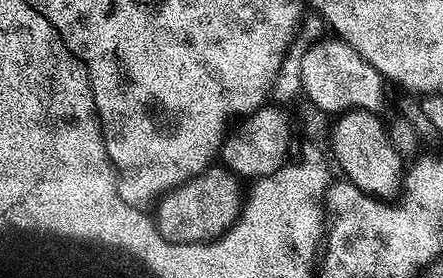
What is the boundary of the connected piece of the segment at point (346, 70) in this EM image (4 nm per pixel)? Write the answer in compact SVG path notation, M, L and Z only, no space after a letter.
M339 39L319 41L299 54L298 85L309 102L331 115L349 113L352 109L379 114L384 105L386 82L383 75L370 67L370 63L366 63L366 59L362 59L354 47Z

